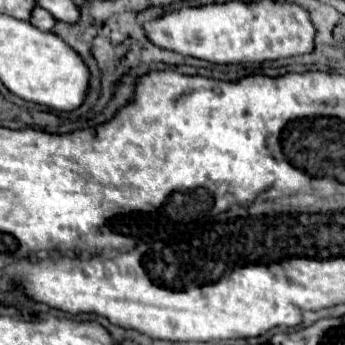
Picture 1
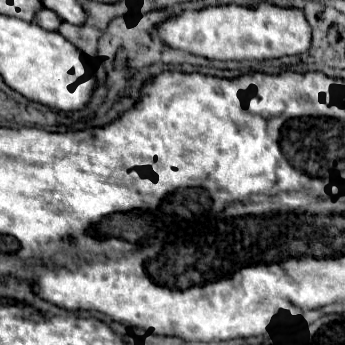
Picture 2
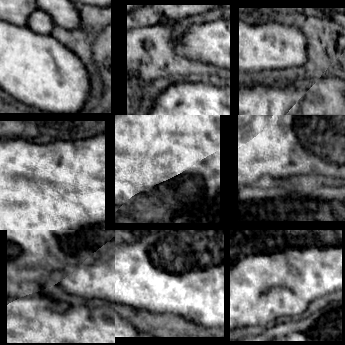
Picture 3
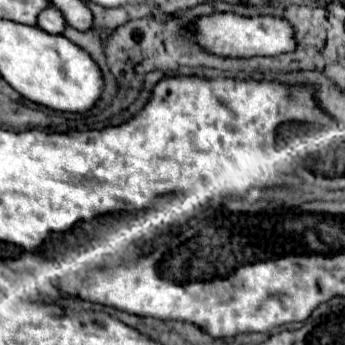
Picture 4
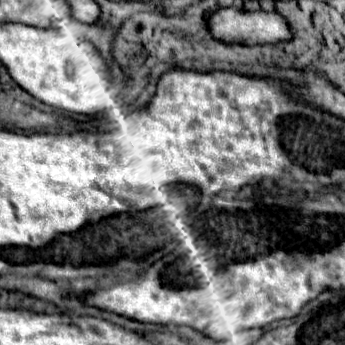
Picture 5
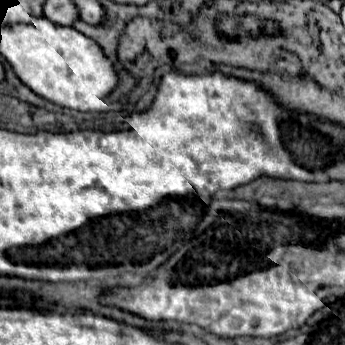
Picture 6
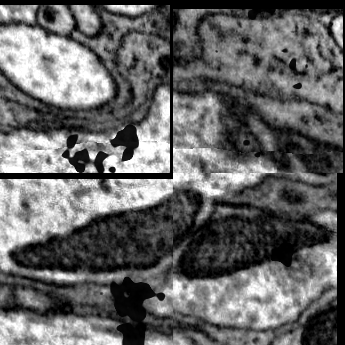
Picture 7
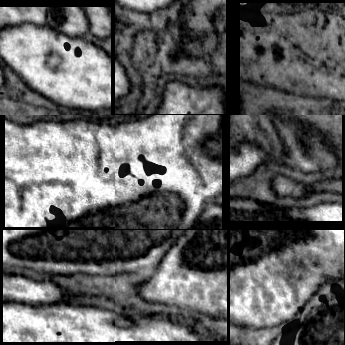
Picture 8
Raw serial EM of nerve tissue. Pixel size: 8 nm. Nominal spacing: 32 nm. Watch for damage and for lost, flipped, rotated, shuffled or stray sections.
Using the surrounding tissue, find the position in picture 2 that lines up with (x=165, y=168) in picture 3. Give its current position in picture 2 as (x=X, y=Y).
(x=183, y=170)

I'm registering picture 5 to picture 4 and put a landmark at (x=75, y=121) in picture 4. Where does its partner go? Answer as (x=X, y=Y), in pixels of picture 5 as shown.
(x=83, y=124)

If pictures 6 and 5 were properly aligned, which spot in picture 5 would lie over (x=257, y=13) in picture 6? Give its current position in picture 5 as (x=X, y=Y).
(x=259, y=12)

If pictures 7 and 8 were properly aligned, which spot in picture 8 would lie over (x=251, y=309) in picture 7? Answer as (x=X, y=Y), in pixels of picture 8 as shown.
(x=248, y=309)

